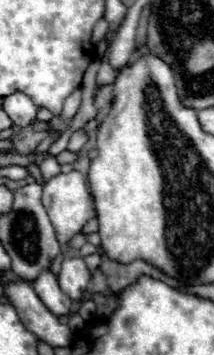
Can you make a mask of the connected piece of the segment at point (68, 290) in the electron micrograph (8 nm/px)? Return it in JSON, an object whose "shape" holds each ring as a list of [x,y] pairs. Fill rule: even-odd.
{"shape":[[[66,257],[62,261],[62,269],[58,275],[60,281],[60,289],[70,297],[80,301],[86,293],[88,281],[90,281],[90,271],[84,263],[82,257]]]}

